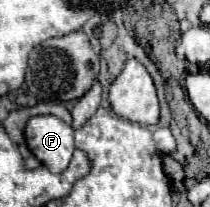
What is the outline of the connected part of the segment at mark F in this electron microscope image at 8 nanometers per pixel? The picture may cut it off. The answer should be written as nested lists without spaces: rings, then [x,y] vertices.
[[[53,115],[31,117],[25,125],[25,141],[31,153],[51,173],[65,171],[75,151],[71,125]]]

